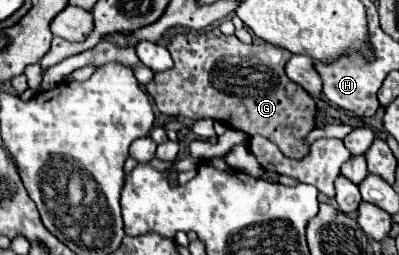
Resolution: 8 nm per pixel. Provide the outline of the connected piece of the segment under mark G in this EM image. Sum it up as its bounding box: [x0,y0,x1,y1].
[146,27,318,159]

